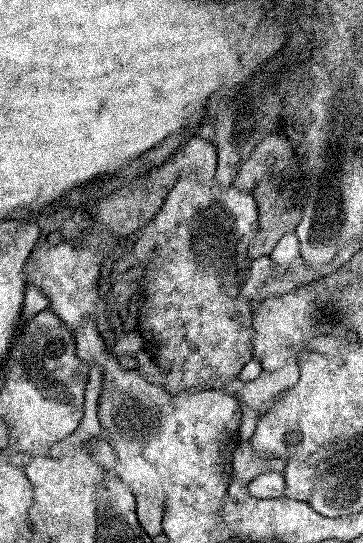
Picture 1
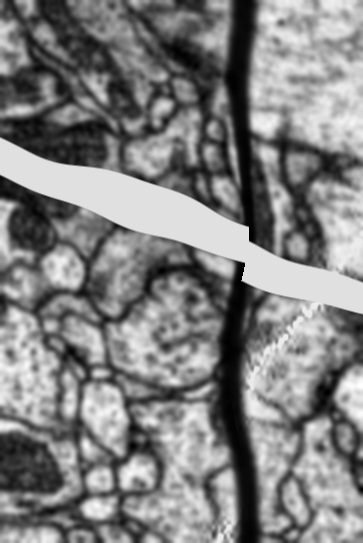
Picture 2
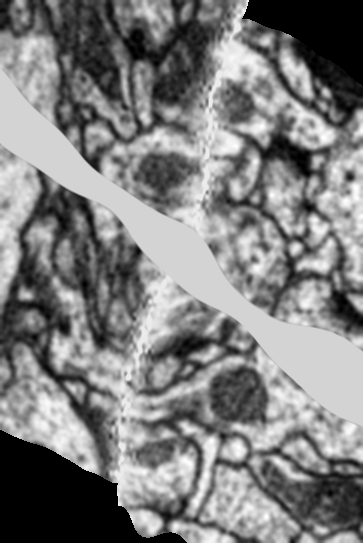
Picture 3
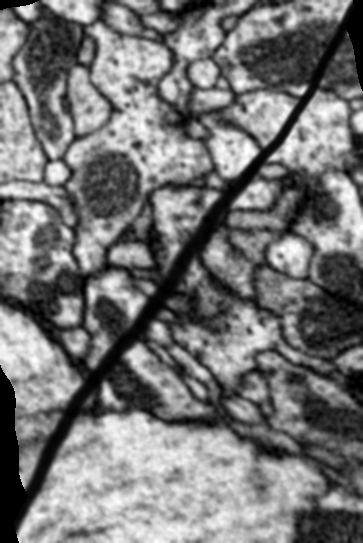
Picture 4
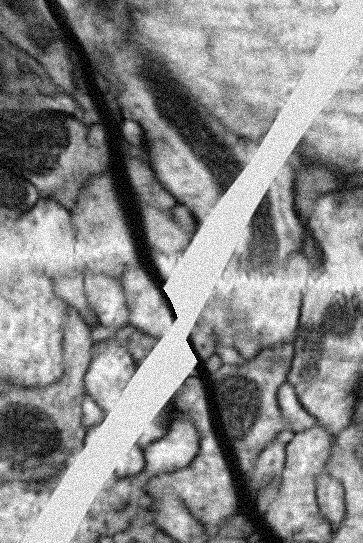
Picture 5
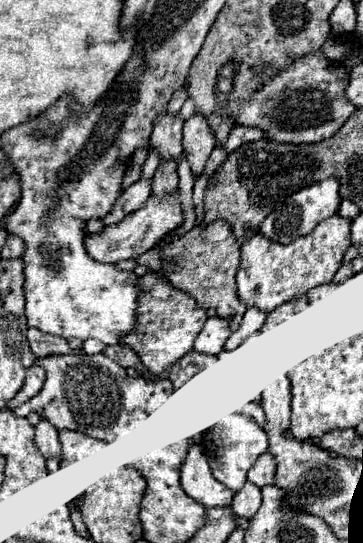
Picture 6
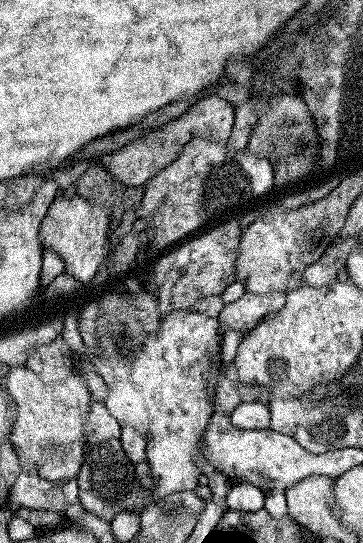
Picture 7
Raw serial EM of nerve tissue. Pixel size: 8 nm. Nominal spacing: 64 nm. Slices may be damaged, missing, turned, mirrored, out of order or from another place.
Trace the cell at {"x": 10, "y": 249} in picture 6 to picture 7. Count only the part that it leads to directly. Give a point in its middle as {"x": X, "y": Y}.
{"x": 51, "y": 266}

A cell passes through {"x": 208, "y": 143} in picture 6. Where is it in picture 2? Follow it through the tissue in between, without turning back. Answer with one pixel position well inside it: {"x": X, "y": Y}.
{"x": 162, "y": 108}

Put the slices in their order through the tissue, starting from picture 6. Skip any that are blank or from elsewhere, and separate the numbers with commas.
6, 5, 2, 4, 3, 1, 7

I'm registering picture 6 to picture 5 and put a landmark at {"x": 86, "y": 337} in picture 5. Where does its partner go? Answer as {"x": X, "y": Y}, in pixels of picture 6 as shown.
{"x": 264, "y": 397}

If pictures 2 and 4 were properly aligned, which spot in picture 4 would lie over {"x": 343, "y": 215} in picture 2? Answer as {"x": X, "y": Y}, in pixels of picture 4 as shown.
{"x": 55, "y": 384}

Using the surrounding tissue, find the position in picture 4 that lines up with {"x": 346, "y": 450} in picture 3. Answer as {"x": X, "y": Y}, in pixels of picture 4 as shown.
{"x": 103, "y": 57}

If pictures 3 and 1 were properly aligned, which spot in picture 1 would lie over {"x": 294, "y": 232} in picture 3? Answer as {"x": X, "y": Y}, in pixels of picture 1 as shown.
{"x": 263, "y": 360}

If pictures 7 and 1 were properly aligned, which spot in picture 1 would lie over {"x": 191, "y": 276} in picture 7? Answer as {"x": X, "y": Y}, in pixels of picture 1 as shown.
{"x": 204, "y": 352}

